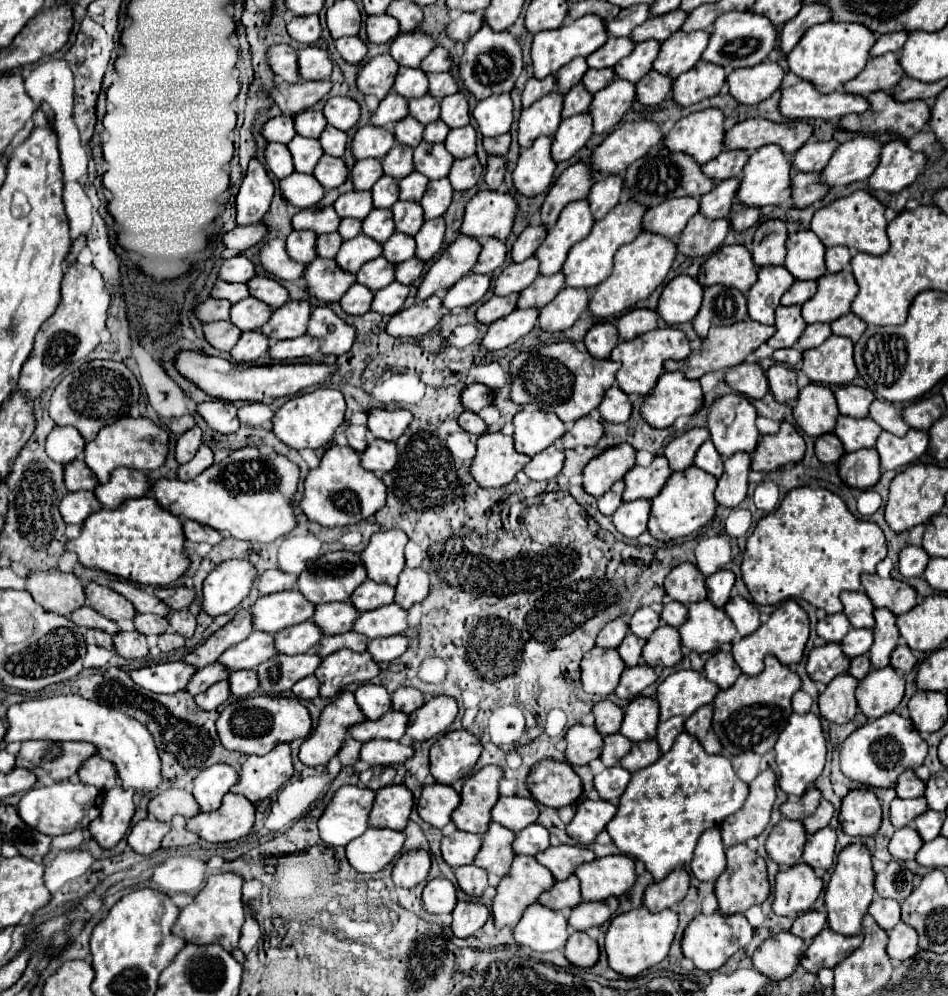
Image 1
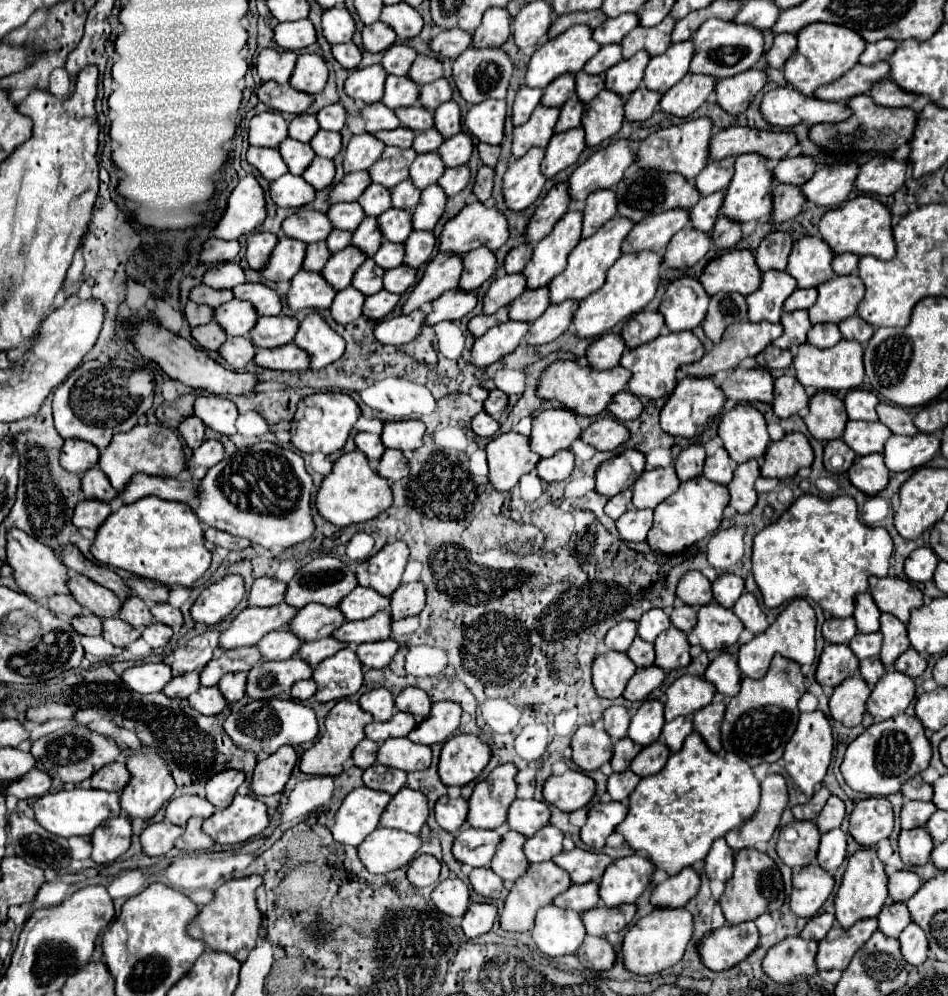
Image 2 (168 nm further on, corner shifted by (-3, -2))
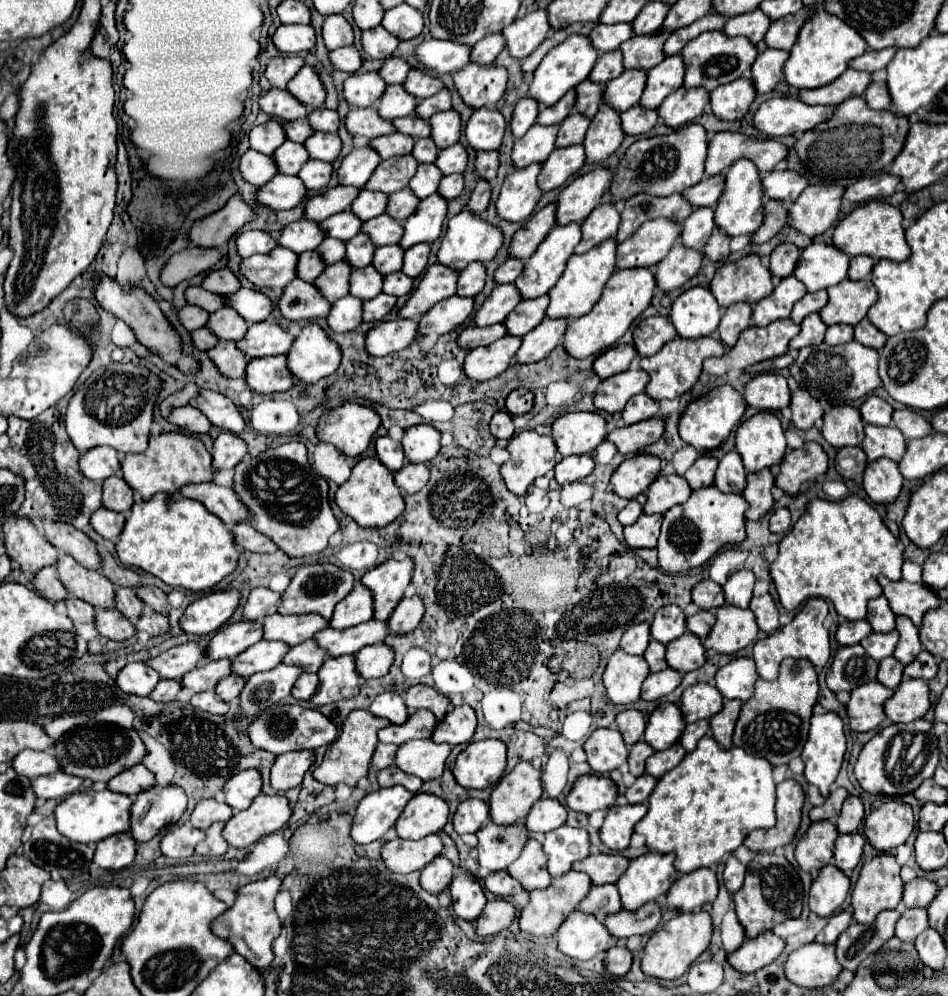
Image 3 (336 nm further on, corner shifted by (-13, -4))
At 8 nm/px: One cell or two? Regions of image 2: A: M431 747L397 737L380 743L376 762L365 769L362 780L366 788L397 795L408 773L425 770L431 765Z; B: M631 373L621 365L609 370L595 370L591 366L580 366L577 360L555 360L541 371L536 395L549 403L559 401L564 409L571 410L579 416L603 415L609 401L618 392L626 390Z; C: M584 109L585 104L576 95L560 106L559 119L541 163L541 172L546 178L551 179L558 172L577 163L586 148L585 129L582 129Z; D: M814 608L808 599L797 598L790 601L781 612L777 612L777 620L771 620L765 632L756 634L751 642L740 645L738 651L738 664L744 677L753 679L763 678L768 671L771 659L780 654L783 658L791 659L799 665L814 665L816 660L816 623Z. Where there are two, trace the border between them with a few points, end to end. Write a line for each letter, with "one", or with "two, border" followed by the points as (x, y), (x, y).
A: two, border (376, 762), (397, 767), (407, 773)
B: one
C: two, border (581, 126), (578, 125), (554, 133)
D: one

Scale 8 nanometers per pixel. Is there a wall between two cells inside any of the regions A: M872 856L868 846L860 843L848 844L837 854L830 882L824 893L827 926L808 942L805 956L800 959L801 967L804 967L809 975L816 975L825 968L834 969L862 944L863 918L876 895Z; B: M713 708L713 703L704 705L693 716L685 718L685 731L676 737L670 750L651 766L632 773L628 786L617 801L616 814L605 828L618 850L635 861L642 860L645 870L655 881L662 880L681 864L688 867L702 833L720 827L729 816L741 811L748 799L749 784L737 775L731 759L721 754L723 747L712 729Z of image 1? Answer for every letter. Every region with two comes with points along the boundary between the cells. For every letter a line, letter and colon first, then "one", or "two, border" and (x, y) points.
A: two, border (827, 925), (843, 935), (862, 933)
B: two, border (685, 731), (693, 735), (707, 753), (720, 754)

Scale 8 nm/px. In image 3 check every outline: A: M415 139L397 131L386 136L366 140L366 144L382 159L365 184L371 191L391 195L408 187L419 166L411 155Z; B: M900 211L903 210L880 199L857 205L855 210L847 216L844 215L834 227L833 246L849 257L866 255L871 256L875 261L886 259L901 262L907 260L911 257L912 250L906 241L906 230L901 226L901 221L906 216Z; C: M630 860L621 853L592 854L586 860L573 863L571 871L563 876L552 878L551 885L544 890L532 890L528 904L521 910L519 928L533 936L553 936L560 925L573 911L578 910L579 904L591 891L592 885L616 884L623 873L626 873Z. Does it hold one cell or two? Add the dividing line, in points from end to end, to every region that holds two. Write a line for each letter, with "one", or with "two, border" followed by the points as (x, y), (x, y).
A: two, border (410, 153), (393, 155), (382, 160)
B: one
C: two, border (571, 869), (583, 871), (592, 884)

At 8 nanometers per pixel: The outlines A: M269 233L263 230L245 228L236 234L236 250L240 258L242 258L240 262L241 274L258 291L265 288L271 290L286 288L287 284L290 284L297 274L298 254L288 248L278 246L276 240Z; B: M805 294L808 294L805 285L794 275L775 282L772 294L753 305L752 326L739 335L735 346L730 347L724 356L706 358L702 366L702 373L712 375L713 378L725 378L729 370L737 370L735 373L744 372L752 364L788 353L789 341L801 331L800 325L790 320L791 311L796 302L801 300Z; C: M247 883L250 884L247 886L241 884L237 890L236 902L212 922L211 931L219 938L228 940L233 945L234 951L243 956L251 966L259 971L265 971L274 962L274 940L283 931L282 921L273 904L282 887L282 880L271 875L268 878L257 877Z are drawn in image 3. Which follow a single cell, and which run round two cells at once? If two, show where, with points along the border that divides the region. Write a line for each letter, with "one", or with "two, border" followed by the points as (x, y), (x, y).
A: two, border (277, 244), (267, 253), (254, 253), (242, 259)
B: two, border (789, 318), (777, 319), (763, 326), (752, 325)
C: one

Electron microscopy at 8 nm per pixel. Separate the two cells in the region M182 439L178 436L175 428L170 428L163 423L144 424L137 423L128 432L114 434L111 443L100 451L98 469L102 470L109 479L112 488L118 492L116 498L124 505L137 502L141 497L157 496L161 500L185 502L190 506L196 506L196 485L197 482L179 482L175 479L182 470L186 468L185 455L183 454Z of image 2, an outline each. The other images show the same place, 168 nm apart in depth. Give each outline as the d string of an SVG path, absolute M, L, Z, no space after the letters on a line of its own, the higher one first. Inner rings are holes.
M137 423L128 432L114 434L111 443L100 451L98 469L102 470L102 473L106 475L116 492L122 492L122 489L125 489L126 484L129 483L134 474L144 473L153 476L175 478L186 468L185 455L183 453L182 439L178 436L175 428L170 428L163 423L150 423L144 424L144 426Z
M134 474L126 484L122 492L118 492L116 498L124 505L137 502L141 497L157 496L161 500L185 502L190 506L196 506L197 482L179 482L174 477L153 476L150 474Z

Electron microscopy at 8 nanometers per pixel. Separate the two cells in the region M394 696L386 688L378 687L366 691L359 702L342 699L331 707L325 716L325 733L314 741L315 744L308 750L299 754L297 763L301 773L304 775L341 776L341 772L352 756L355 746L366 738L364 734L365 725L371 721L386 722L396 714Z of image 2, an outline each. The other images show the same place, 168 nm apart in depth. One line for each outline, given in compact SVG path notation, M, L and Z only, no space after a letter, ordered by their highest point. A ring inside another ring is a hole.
M378 687L366 691L359 698L359 706L373 716L374 721L386 722L396 714L394 696L386 688Z
M347 699L337 701L335 706L331 707L331 710L325 716L325 733L314 741L315 744L311 748L299 754L297 765L301 773L306 776L341 776L341 772L343 772L345 765L349 762L355 746L366 738L364 728L371 721L374 721L373 716L369 712L362 710L359 703Z

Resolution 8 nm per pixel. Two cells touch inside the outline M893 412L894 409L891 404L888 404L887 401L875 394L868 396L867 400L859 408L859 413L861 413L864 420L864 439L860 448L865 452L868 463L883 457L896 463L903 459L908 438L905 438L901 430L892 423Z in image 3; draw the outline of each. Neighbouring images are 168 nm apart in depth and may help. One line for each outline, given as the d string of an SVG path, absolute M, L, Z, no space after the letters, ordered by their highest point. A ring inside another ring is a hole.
M875 394L868 396L859 408L864 423L874 426L890 426L893 412L891 404Z
M864 423L864 439L860 448L865 452L868 463L878 458L888 458L898 463L906 452L908 438L897 426L874 426Z

